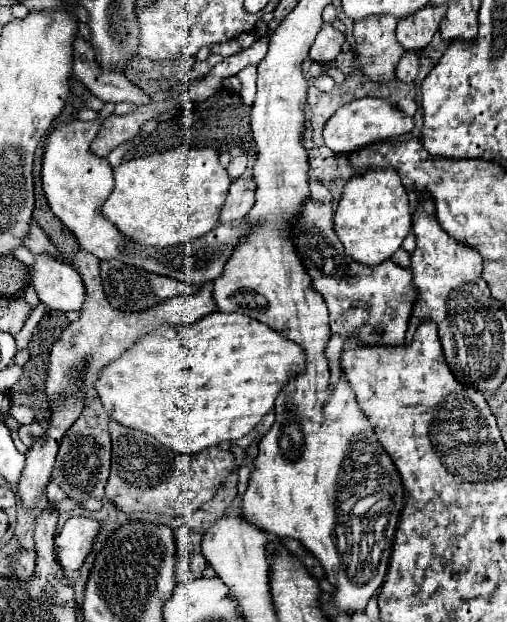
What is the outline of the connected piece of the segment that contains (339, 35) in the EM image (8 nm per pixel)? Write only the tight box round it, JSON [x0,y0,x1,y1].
[310,23,344,65]

